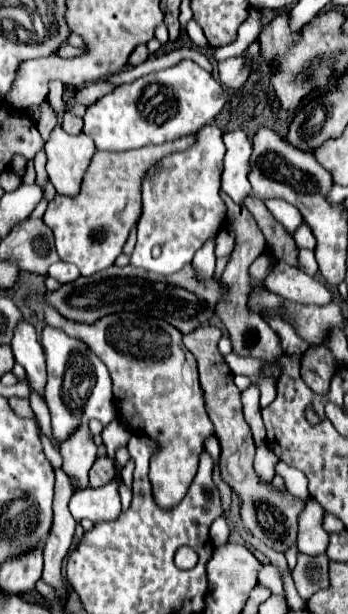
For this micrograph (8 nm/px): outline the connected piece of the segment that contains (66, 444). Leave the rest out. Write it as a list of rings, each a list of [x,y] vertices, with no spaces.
[[[88,424],[80,425],[79,430],[75,430],[75,434],[61,444],[61,456],[63,470],[69,476],[75,476],[81,488],[87,488],[87,472],[97,458],[97,446]]]

